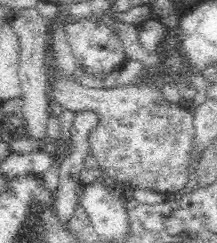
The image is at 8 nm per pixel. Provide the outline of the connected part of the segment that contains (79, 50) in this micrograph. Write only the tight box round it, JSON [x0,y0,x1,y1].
[63,19,128,80]

